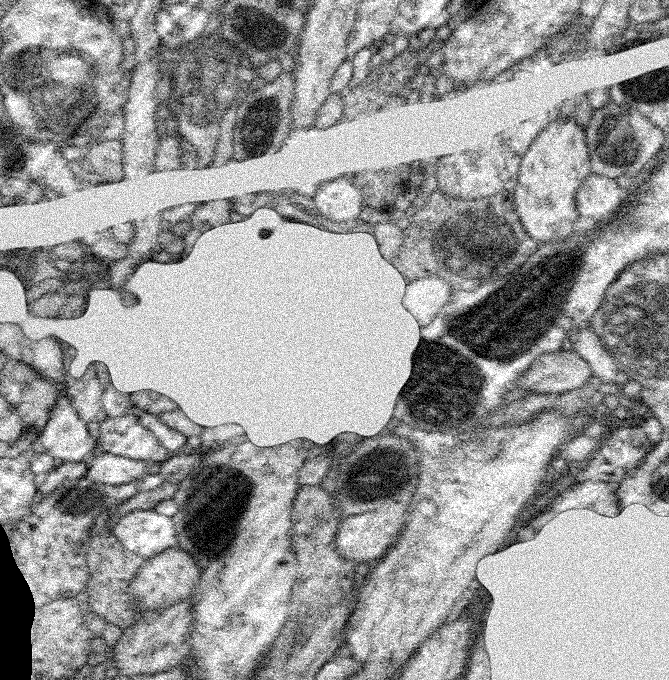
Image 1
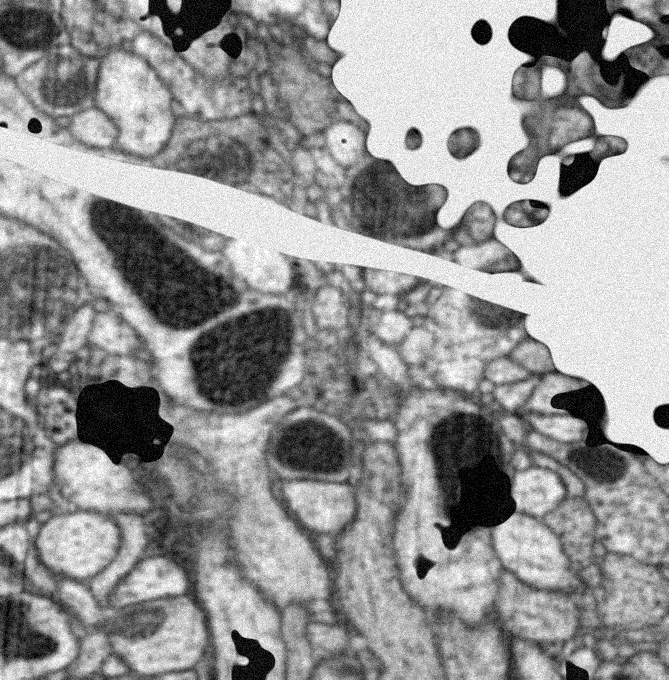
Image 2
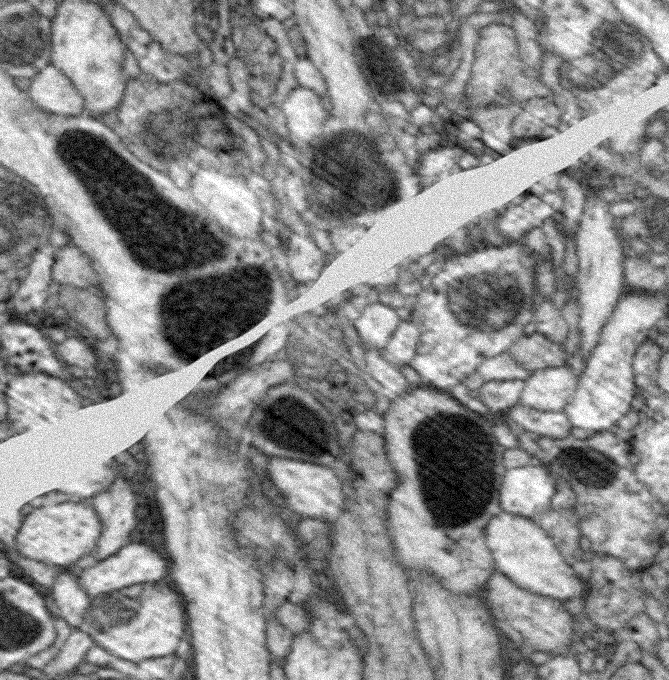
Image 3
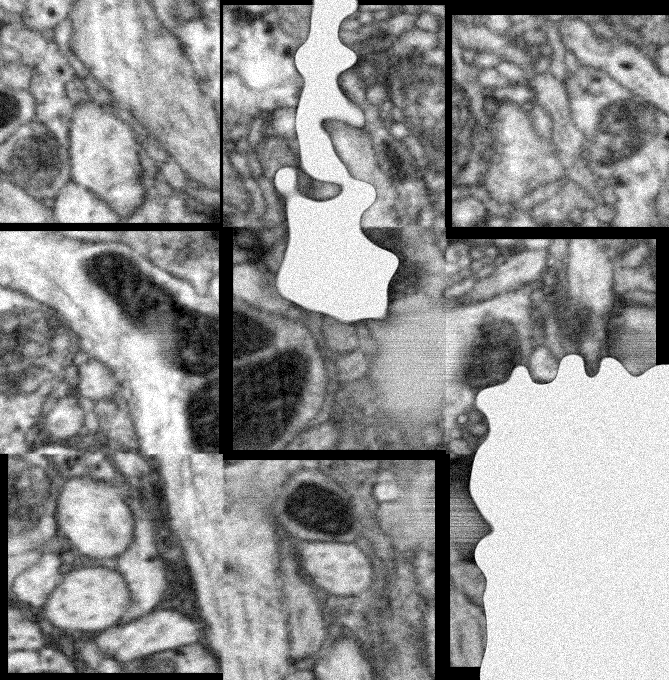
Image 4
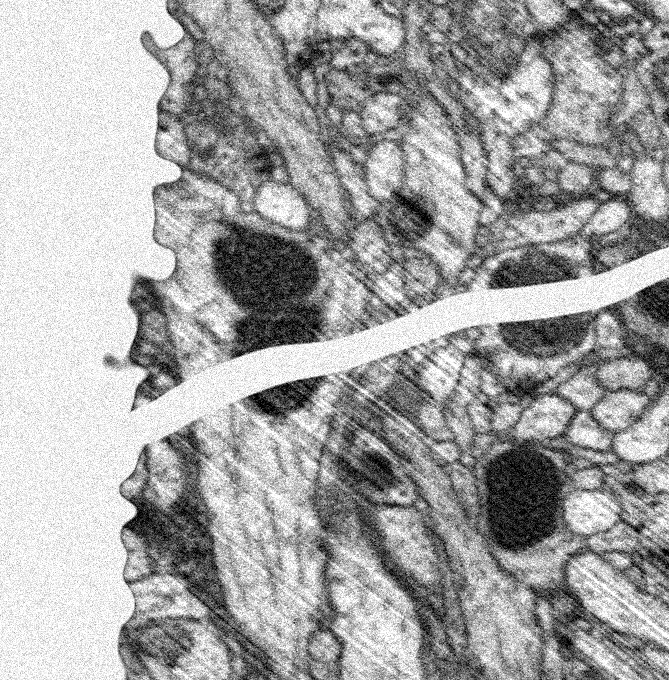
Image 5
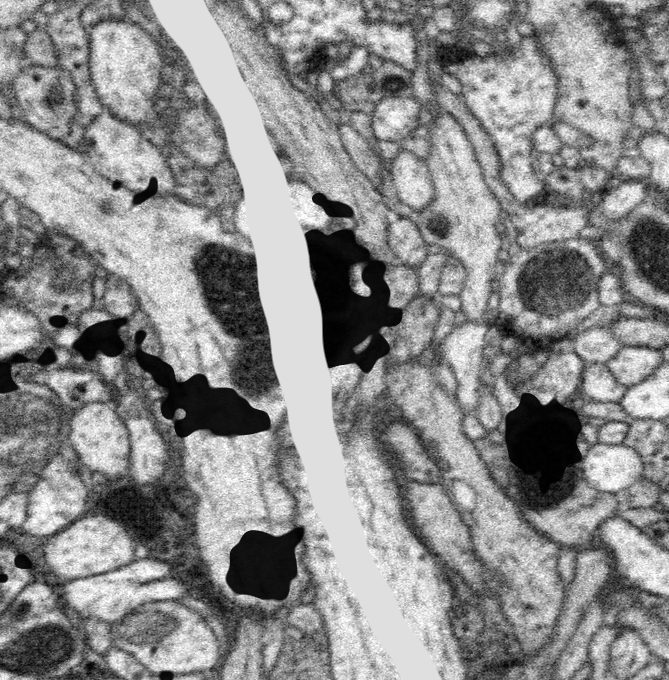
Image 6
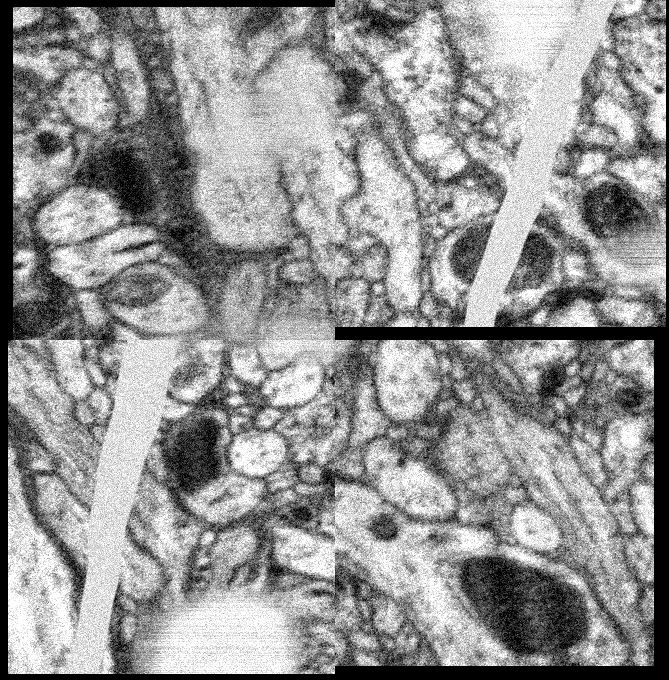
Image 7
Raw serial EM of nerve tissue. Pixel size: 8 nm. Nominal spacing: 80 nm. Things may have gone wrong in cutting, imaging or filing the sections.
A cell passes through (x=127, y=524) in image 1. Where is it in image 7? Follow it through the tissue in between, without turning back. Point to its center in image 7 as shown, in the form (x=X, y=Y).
(x=262, y=454)

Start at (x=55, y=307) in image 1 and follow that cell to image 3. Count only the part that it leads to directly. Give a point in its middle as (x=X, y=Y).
(x=639, y=274)

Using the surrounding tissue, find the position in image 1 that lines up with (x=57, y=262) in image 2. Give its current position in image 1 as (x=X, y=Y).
(x=624, y=297)

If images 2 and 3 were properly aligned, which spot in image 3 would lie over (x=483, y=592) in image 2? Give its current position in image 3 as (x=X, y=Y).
(x=471, y=583)

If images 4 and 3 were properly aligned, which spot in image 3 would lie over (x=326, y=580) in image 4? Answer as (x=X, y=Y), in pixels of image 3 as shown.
(x=304, y=505)

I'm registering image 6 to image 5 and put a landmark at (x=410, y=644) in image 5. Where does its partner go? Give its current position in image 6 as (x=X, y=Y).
(x=436, y=612)

